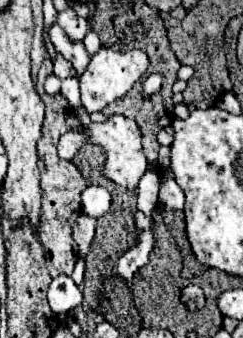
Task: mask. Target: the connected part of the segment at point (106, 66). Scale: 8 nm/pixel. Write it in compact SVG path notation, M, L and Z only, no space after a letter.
M100 48L98 54L90 60L88 70L80 78L80 92L82 92L82 104L88 112L102 112L110 102L122 98L134 82L138 82L148 68L148 58L142 54L142 50L130 50L130 52L116 52L112 48Z

